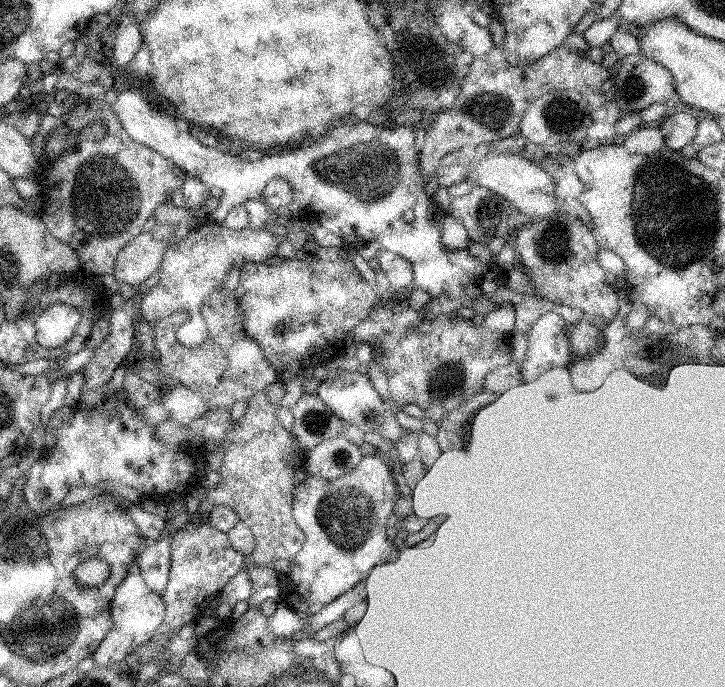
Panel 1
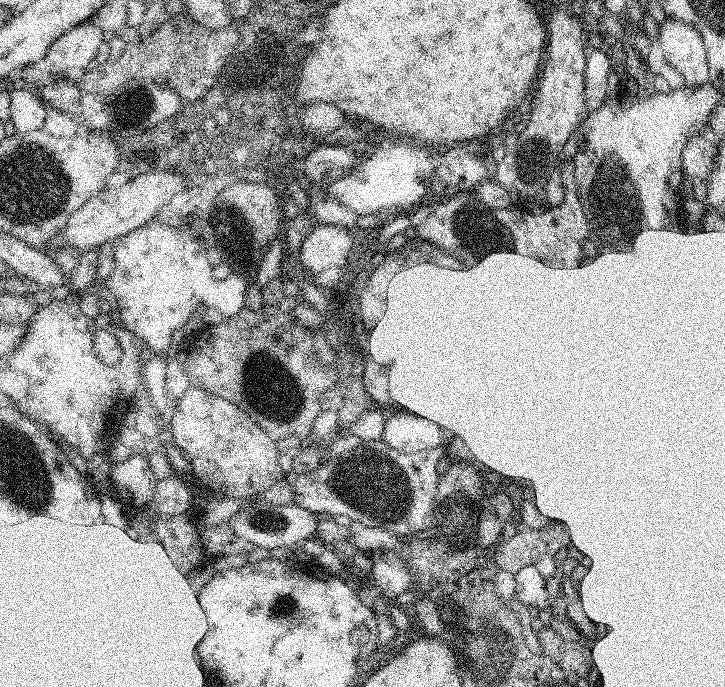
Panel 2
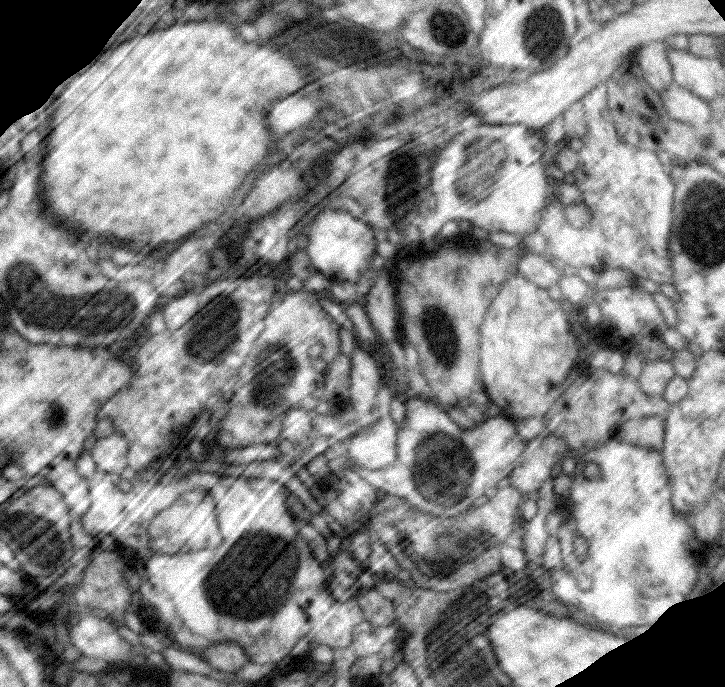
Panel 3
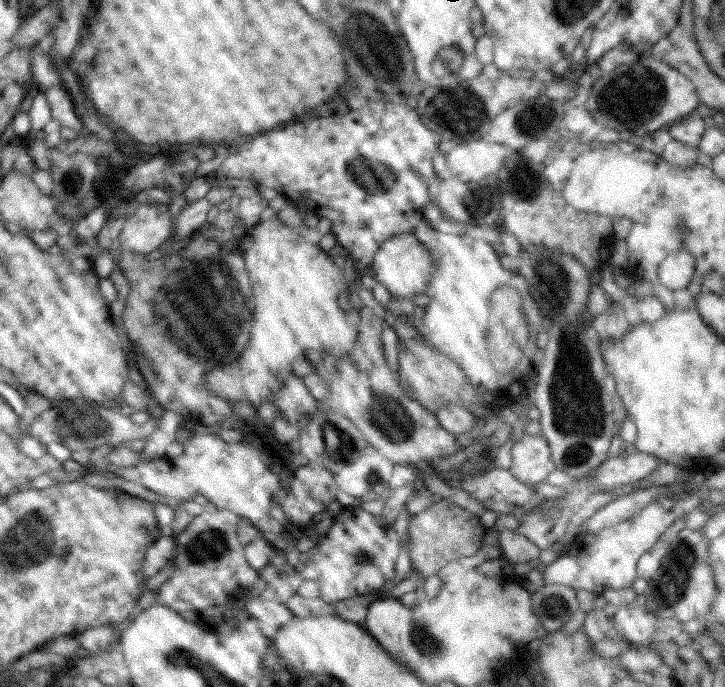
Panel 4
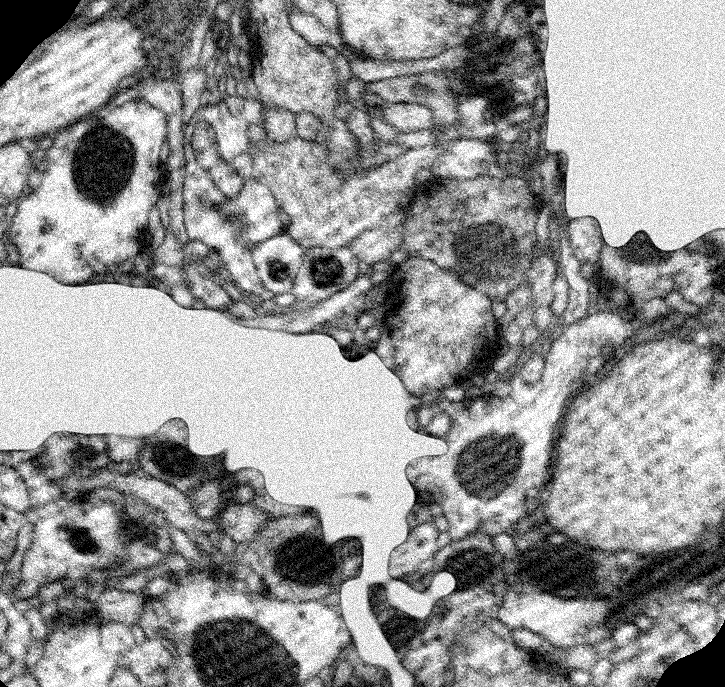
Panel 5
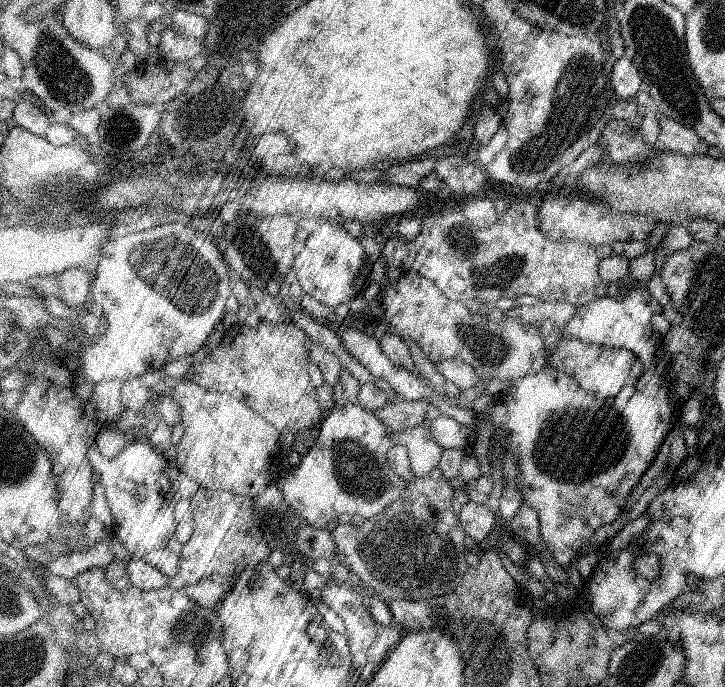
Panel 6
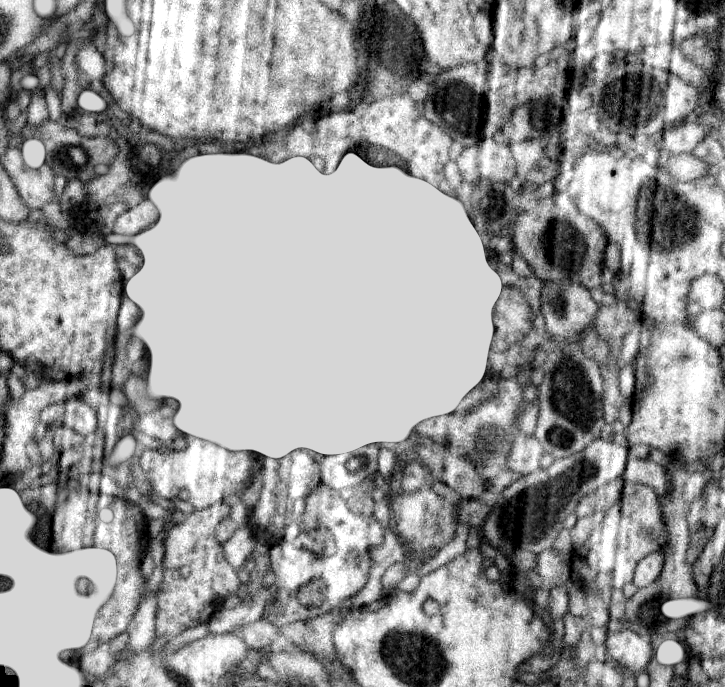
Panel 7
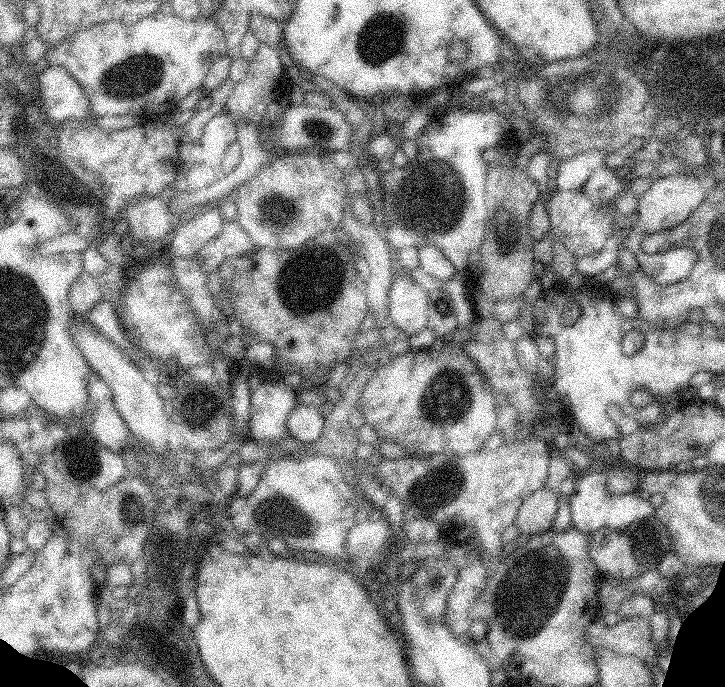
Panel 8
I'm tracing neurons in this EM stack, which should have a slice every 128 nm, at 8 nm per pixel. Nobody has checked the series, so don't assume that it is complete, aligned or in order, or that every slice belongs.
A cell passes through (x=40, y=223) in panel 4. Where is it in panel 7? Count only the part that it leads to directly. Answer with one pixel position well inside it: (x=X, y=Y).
(x=32, y=179)

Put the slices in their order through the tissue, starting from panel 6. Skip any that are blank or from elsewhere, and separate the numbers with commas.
6, 3, 2, 8, 1, 5, 7, 4

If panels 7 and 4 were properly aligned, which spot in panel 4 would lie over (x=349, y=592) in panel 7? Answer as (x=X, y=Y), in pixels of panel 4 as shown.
(x=376, y=585)

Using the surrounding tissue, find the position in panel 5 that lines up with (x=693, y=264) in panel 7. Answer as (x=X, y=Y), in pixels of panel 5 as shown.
(x=192, y=644)

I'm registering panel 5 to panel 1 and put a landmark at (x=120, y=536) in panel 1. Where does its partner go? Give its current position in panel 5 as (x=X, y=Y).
(x=377, y=38)

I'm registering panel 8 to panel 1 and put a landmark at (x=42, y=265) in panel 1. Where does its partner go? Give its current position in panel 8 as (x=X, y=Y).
(x=612, y=537)

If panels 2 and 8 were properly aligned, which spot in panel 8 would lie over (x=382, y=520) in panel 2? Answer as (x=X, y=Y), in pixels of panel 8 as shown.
(x=440, y=176)

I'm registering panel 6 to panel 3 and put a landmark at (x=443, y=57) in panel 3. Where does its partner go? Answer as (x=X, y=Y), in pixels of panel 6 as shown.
(x=151, y=148)

